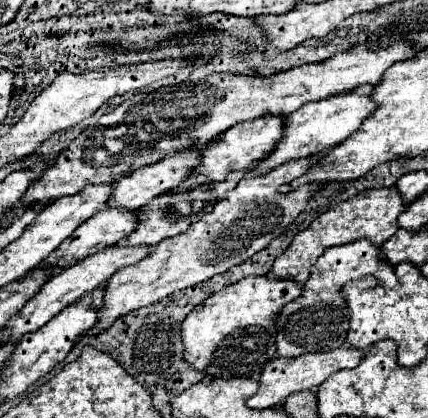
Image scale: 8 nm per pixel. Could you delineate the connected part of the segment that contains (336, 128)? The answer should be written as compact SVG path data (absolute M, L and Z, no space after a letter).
M347 91L347 93L339 93L321 101L315 101L311 105L303 105L303 109L297 109L295 113L287 115L287 129L283 135L283 141L279 141L281 145L275 147L275 151L265 157L263 161L259 161L259 165L255 167L257 173L265 173L267 169L273 169L275 165L287 163L291 159L301 159L301 157L311 157L311 155L323 155L325 151L329 151L331 147L339 145L343 139L347 139L351 133L355 133L361 123L377 109L375 101L371 95L367 93L357 93L357 91Z

